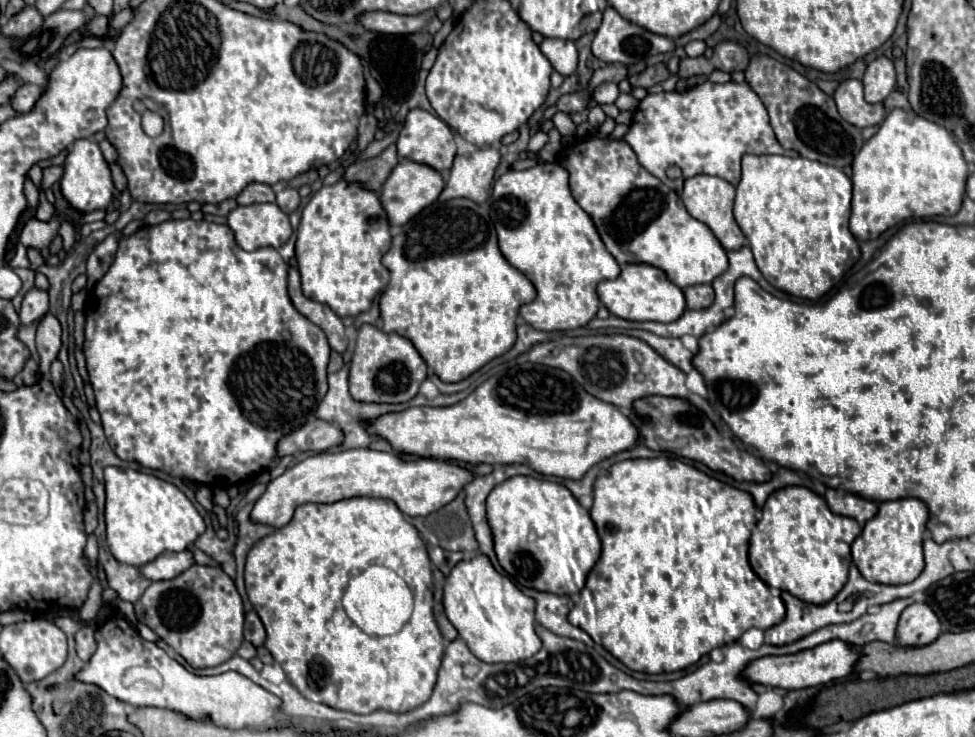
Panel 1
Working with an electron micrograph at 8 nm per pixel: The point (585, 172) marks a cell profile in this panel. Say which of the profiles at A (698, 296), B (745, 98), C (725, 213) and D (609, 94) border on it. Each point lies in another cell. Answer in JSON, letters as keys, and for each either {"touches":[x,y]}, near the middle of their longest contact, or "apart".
{"A":{"touches":[696,284]},"B":{"touches":[644,167]},"C":{"touches":[701,221]},"D":"apart"}

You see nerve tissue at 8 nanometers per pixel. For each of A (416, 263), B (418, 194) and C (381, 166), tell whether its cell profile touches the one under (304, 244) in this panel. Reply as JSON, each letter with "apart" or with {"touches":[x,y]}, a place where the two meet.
{"A":{"touches":[384,265]},"B":{"touches":[385,210]},"C":{"touches":[361,184]}}

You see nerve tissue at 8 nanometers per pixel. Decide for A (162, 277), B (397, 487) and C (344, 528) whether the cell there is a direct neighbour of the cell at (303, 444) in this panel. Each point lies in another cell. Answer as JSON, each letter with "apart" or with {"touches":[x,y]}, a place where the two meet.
{"A":{"touches":[289,432]},"B":{"touches":[317,452]},"C":"apart"}

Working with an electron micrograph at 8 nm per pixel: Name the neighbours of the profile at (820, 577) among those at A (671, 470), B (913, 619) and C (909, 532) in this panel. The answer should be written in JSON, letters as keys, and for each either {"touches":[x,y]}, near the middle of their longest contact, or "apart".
{"A":{"touches":[759,576]},"B":"apart","C":{"touches":[853,541]}}

